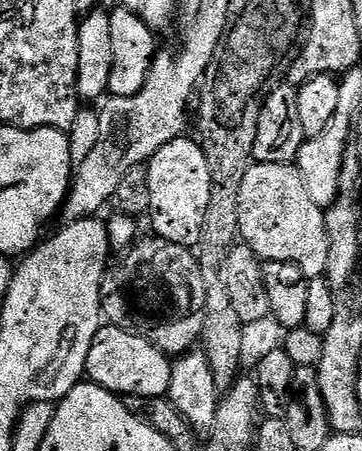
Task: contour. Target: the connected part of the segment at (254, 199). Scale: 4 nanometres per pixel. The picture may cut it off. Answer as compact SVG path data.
M255 163L241 181L239 202L239 233L242 242L248 243L260 260L284 265L294 265L307 274L308 280L326 276L329 261L327 217L324 208L309 197L298 166L289 163Z

